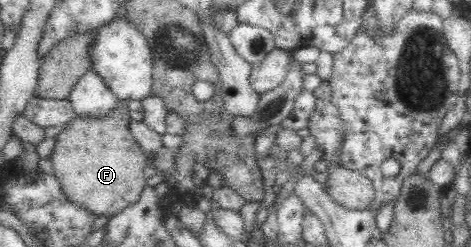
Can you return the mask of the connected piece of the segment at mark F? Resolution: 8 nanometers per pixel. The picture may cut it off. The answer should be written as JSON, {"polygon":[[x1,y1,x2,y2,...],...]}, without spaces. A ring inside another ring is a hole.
{"polygon":[[118,101,103,118,80,116,75,112,56,136,50,156,55,177,67,198,99,216,121,212,139,198,147,185,143,170,148,164,130,131,133,119,127,103]]}

